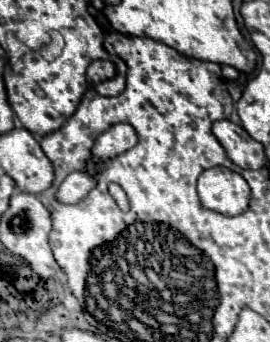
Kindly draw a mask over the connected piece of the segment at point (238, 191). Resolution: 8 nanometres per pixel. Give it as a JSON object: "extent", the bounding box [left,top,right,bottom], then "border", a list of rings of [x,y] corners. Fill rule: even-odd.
{"extent":[198,167,250,215],"border":[[[212,167],[198,177],[198,197],[208,211],[238,215],[250,205],[250,185],[240,173],[226,167]]]}

